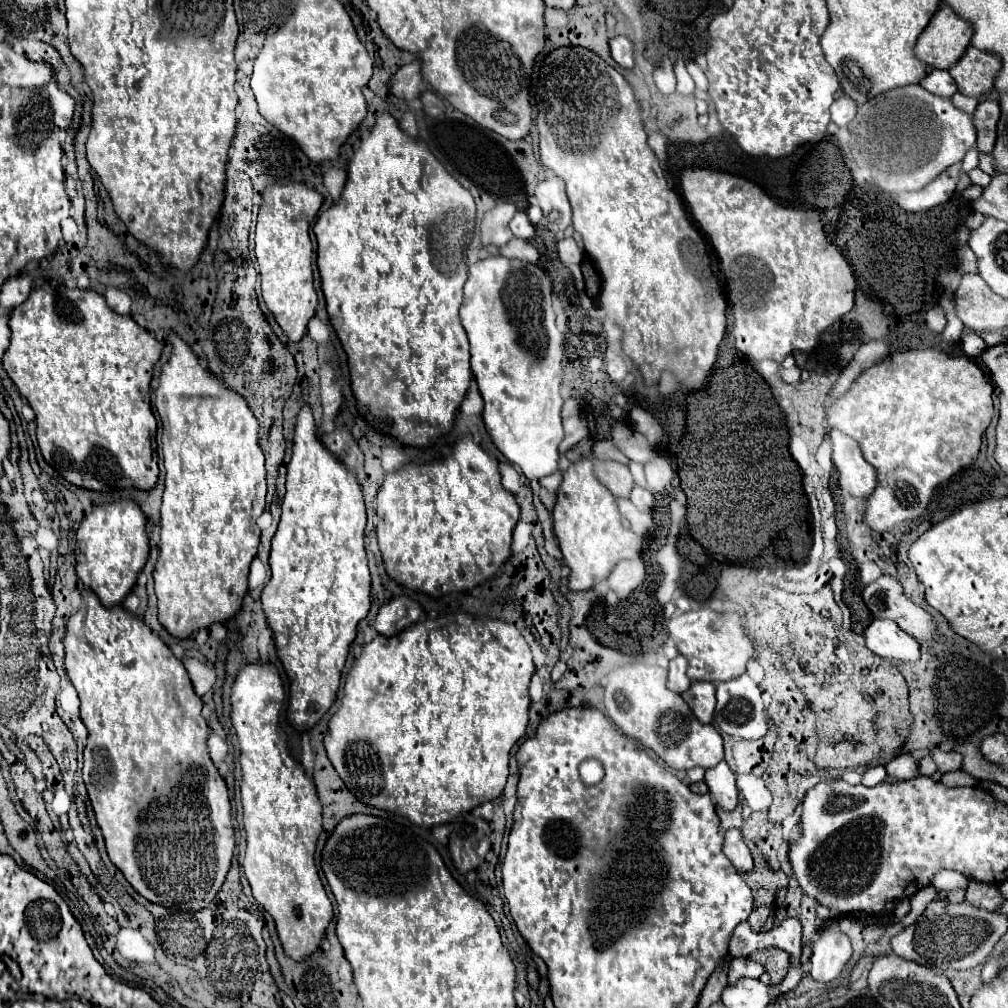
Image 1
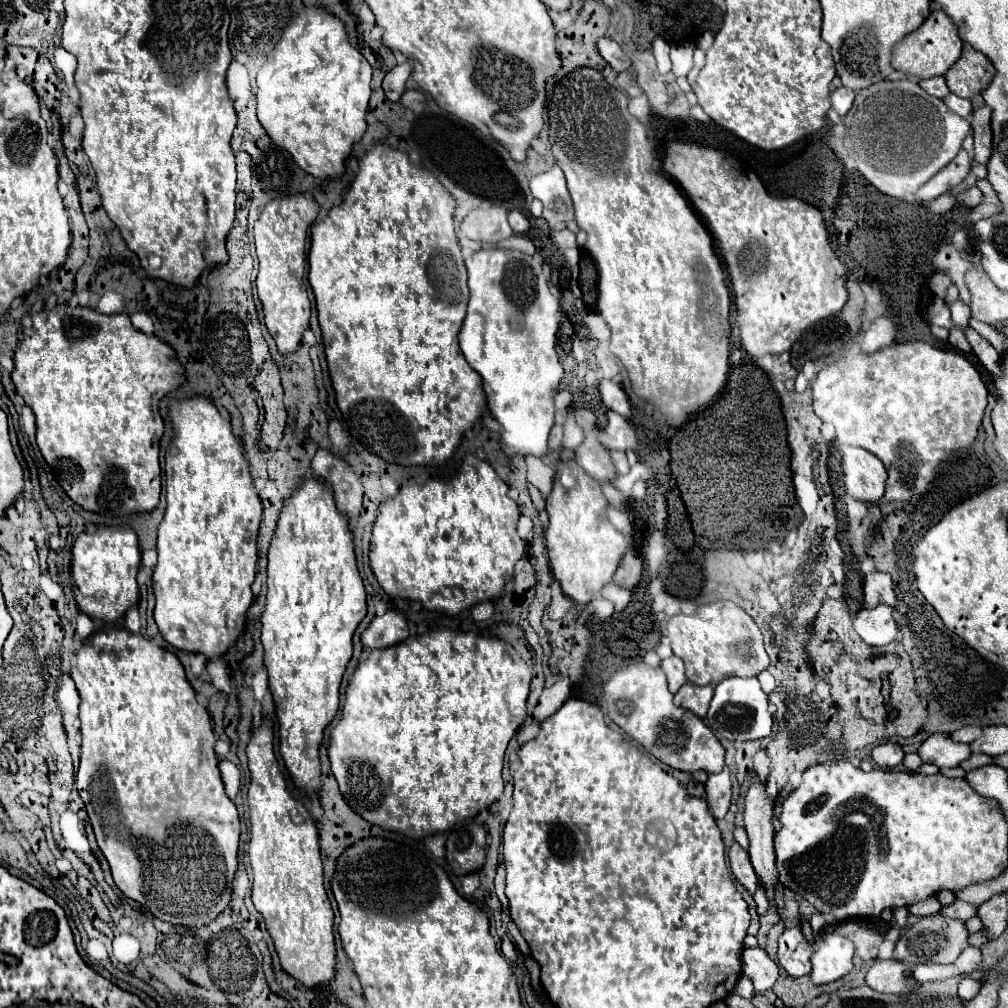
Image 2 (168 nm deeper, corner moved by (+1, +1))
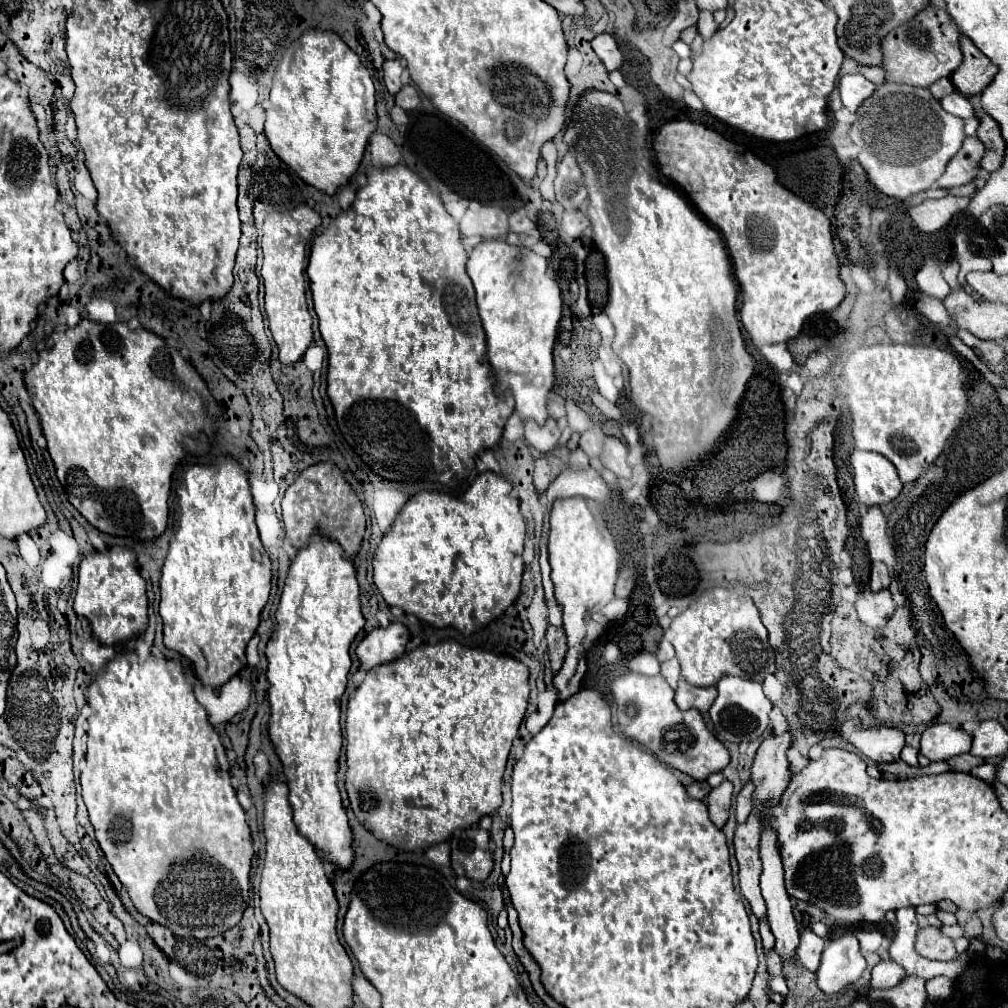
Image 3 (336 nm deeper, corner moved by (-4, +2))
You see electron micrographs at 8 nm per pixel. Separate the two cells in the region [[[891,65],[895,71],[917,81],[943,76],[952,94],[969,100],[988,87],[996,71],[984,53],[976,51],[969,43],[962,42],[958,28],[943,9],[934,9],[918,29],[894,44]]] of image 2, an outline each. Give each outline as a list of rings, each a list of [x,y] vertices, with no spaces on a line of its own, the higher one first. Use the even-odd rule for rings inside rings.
[[[934,9],[922,25],[906,35],[891,51],[891,65],[895,71],[904,73],[917,81],[930,77],[943,76],[961,57],[963,42],[958,28],[943,9]]]
[[[963,43],[960,59],[943,77],[952,94],[970,100],[988,87],[995,77],[995,71],[994,65],[984,53],[976,51],[969,43]]]

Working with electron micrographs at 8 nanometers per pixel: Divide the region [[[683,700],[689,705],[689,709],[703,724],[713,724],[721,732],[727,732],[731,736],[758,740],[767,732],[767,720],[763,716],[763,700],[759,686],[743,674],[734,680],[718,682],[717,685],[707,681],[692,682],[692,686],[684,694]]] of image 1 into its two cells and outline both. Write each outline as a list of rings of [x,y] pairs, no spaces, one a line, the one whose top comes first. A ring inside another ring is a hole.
[[[743,674],[734,680],[718,682],[716,685],[716,707],[713,725],[721,732],[727,732],[731,736],[747,738],[747,740],[758,740],[767,732],[767,720],[763,716],[763,700],[759,686]]]
[[[707,681],[692,682],[692,686],[684,694],[683,700],[689,709],[703,724],[713,724],[716,707],[716,684]]]

